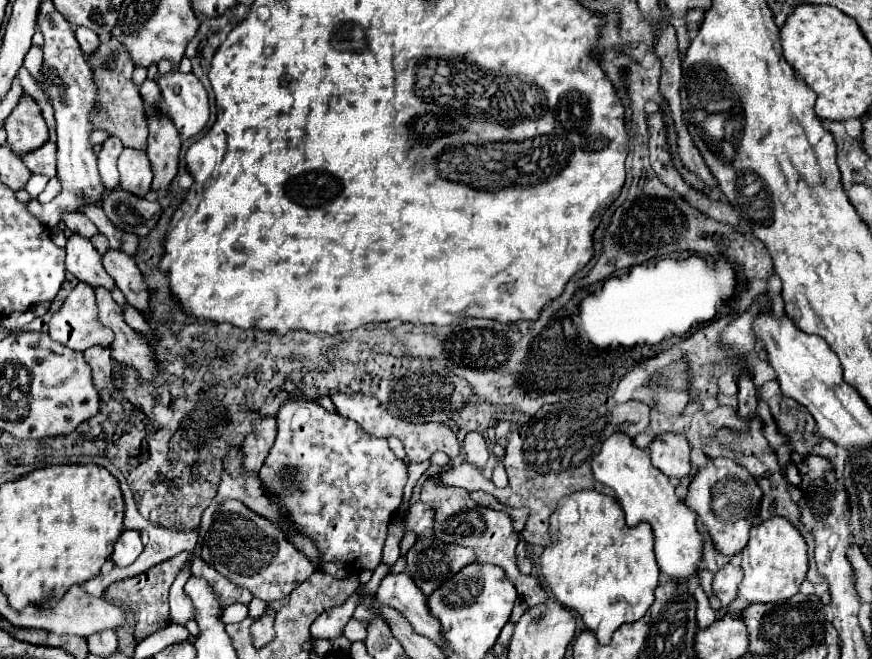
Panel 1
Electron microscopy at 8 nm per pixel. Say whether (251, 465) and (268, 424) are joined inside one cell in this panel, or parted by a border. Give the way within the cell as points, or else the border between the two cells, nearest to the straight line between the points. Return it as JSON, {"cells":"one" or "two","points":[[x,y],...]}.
{"cells":"one","points":[[267,445]]}

